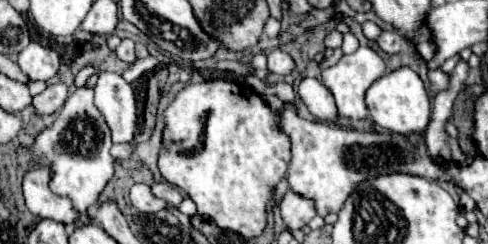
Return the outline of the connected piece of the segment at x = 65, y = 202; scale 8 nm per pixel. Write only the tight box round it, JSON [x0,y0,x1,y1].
[24,167,96,225]

